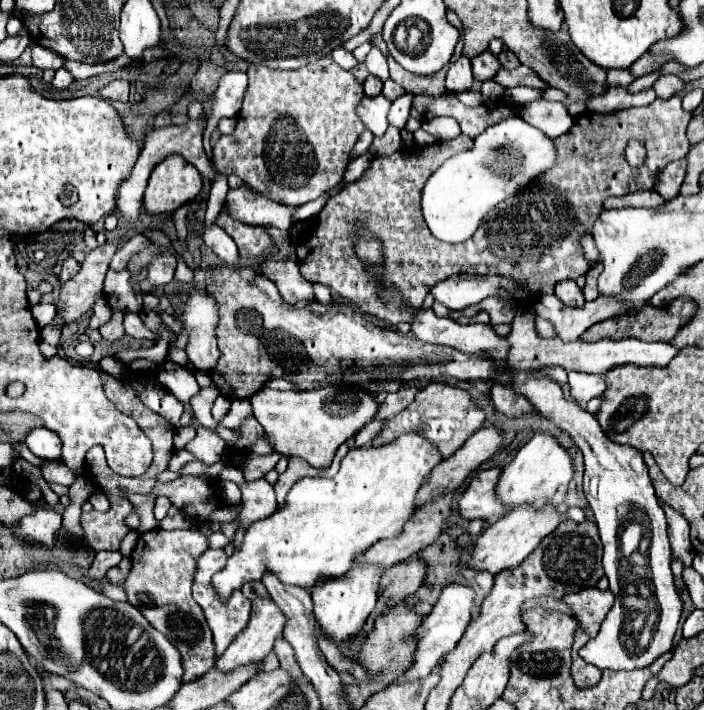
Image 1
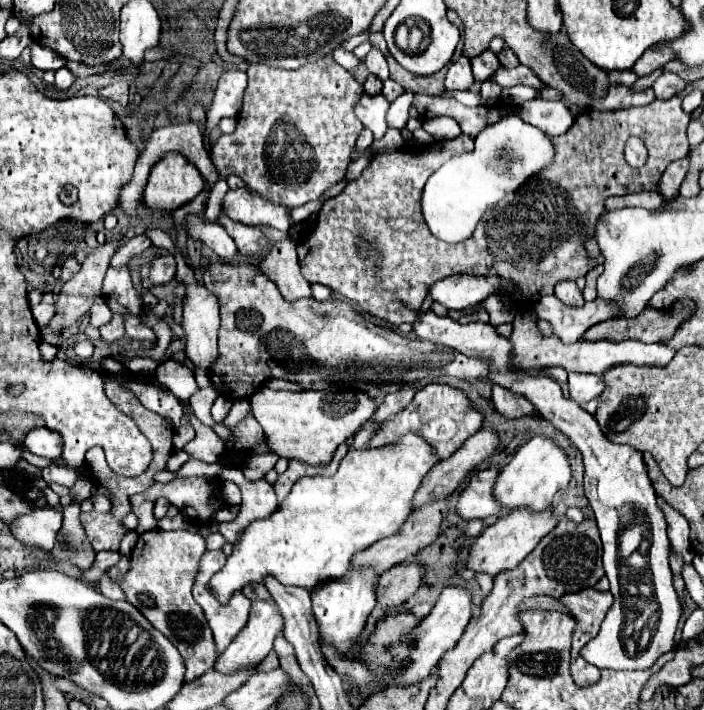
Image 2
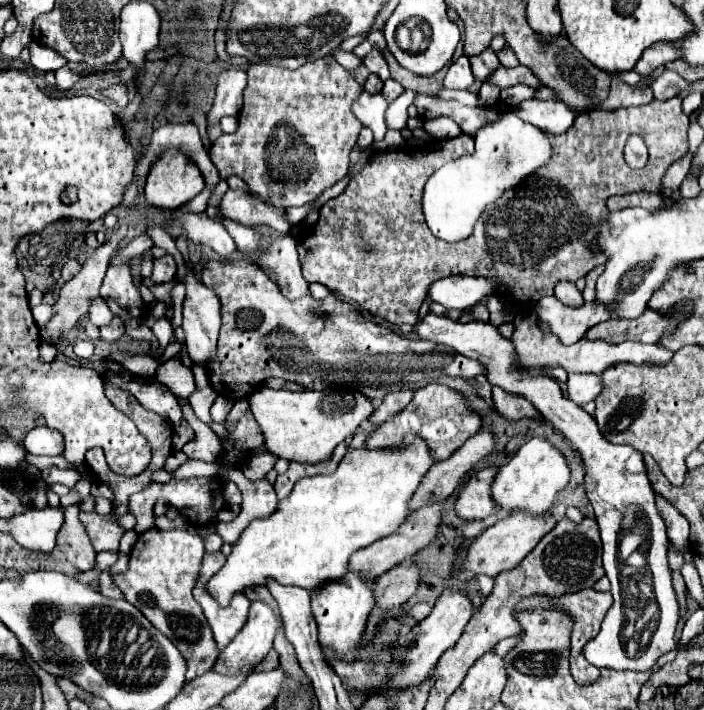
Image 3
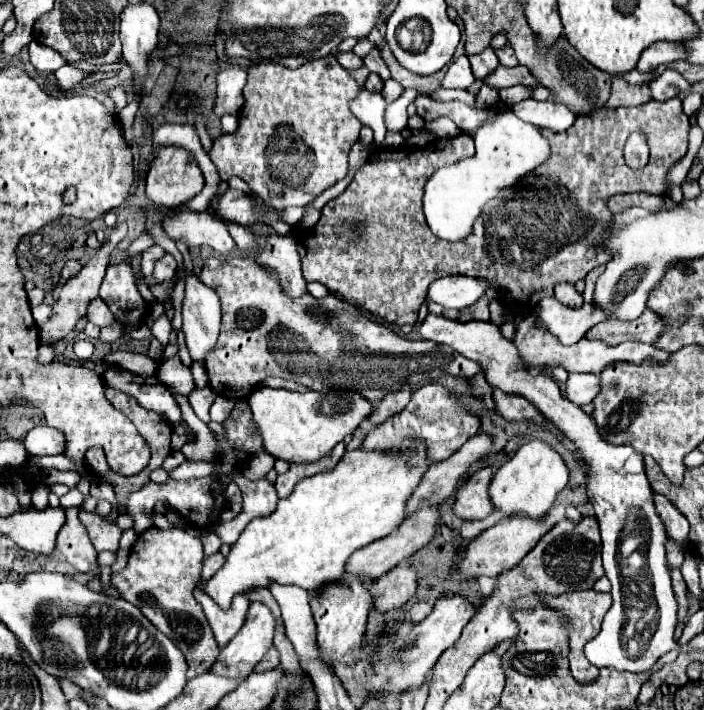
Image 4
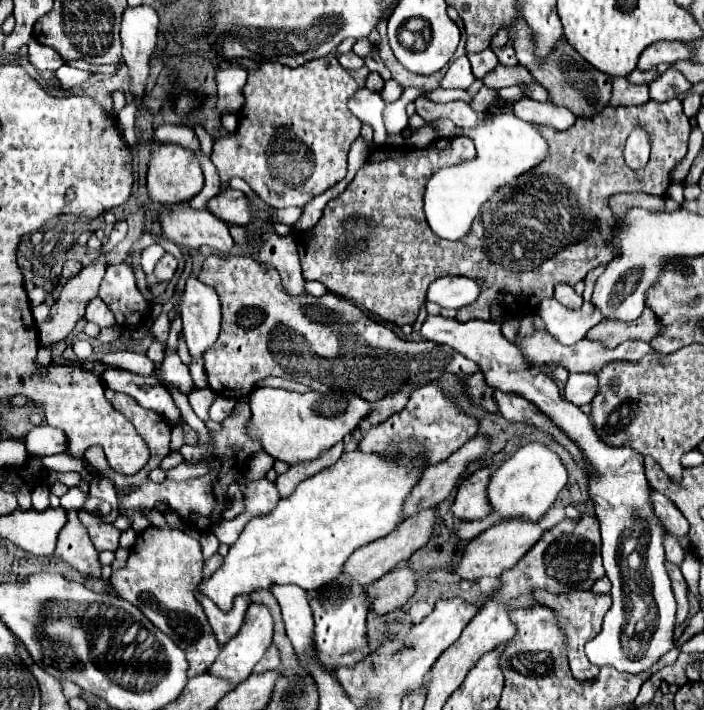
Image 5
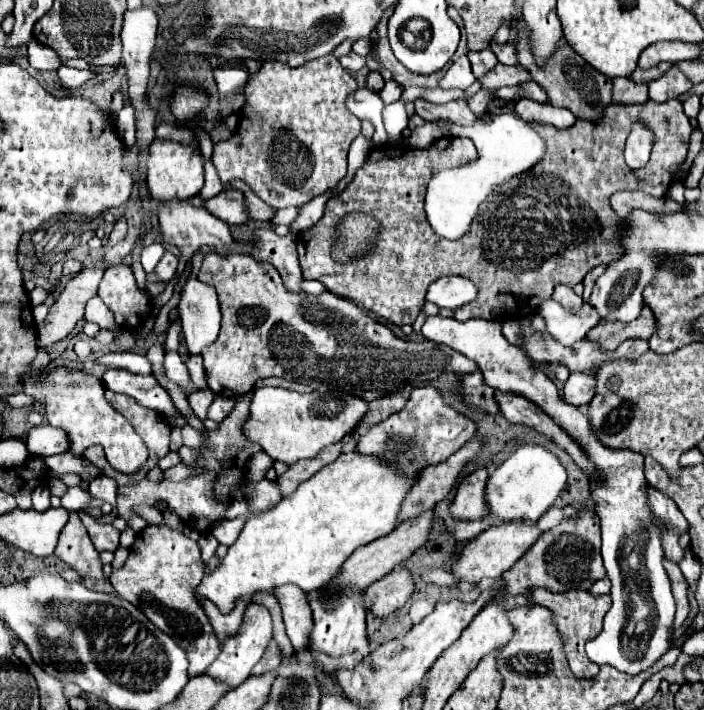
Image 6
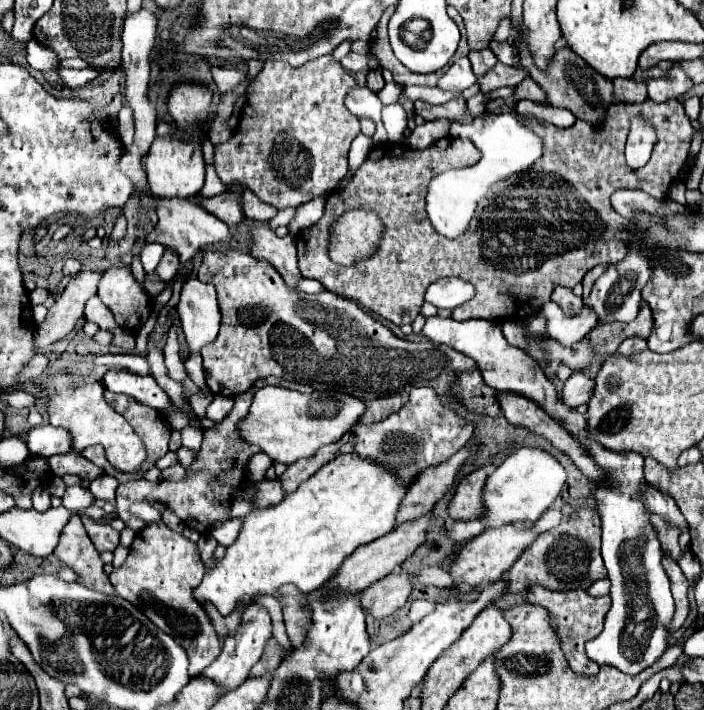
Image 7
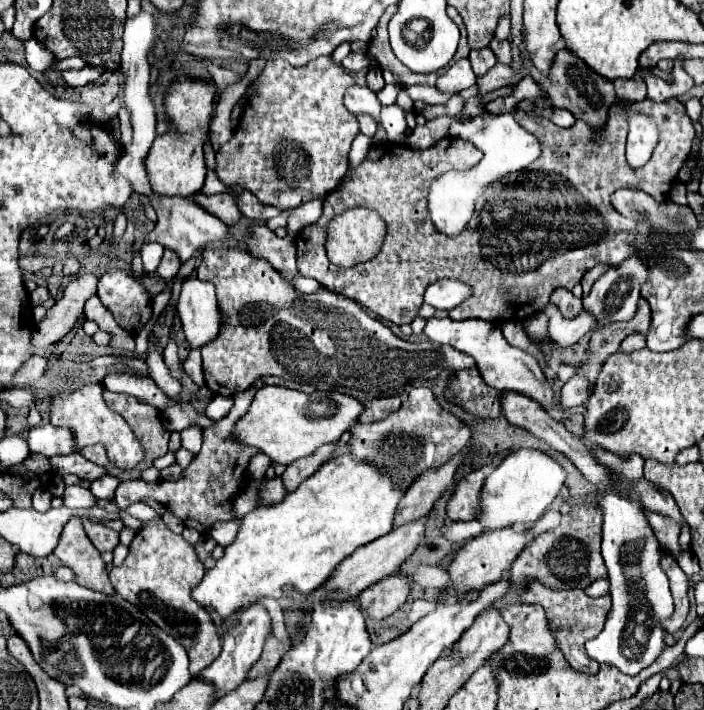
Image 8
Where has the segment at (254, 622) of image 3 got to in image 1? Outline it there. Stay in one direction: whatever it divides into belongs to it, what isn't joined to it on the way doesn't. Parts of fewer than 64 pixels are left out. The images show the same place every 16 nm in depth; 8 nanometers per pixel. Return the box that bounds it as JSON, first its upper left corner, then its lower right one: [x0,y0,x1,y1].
[216,598,286,672]

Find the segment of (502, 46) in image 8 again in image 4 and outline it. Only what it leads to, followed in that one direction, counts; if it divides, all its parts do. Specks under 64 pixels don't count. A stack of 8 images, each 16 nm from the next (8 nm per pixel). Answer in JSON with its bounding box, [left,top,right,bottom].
[496,46,518,66]

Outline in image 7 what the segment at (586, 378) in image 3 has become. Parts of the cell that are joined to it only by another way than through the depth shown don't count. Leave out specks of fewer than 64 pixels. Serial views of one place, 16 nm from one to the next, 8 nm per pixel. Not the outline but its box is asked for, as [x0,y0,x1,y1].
[562,372,596,408]

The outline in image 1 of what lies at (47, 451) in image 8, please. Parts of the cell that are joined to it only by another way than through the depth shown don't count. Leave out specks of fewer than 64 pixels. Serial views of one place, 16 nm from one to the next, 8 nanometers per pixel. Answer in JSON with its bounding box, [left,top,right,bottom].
[26,428,60,460]

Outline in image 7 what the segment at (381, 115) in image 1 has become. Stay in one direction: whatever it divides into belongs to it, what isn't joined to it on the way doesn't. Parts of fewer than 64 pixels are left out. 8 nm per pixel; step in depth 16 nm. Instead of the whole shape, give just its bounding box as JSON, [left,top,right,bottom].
[346,88,388,144]

